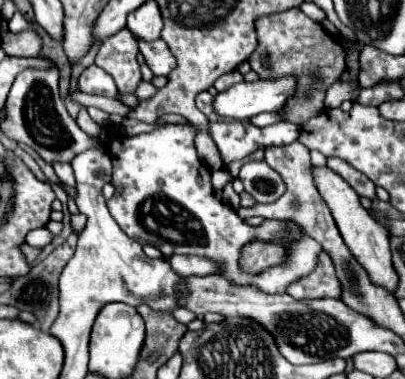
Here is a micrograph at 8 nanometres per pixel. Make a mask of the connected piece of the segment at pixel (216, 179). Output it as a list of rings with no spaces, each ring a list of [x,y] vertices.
[[[218,170],[211,174],[211,182],[215,190],[222,190],[231,180],[232,176],[223,170]]]

